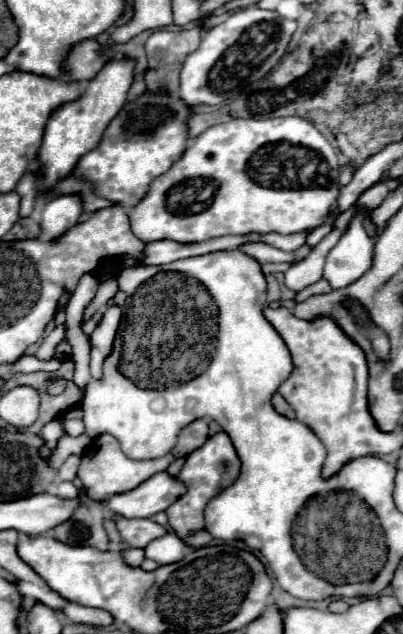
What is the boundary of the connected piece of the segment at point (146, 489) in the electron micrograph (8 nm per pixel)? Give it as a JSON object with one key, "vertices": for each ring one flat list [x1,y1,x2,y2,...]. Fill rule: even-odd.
{"vertices":[[162,471,152,475,132,491,112,495,100,503,104,503,108,515,118,515,124,519,142,519,142,517,152,517,158,511,164,511,182,493,184,485]]}

